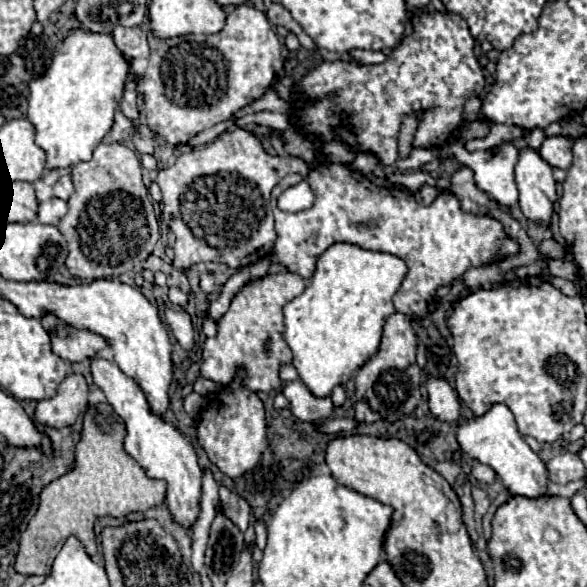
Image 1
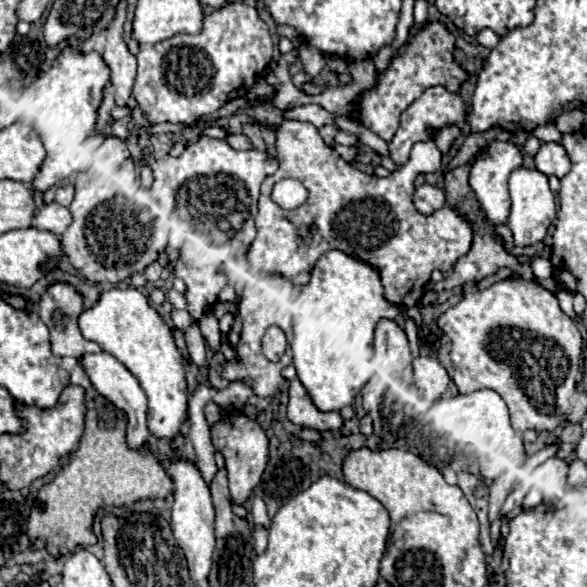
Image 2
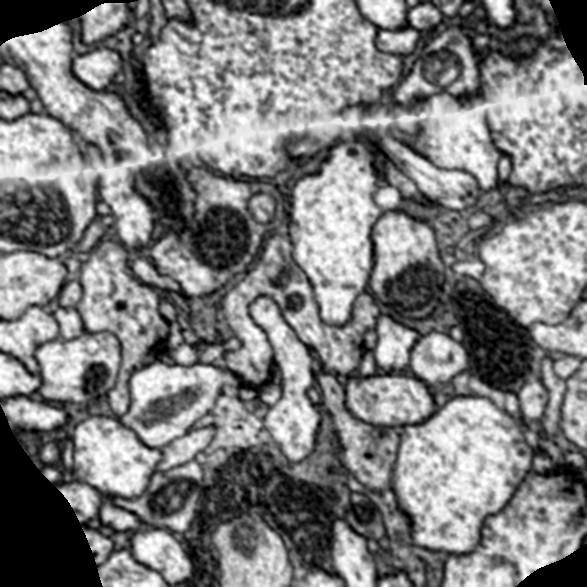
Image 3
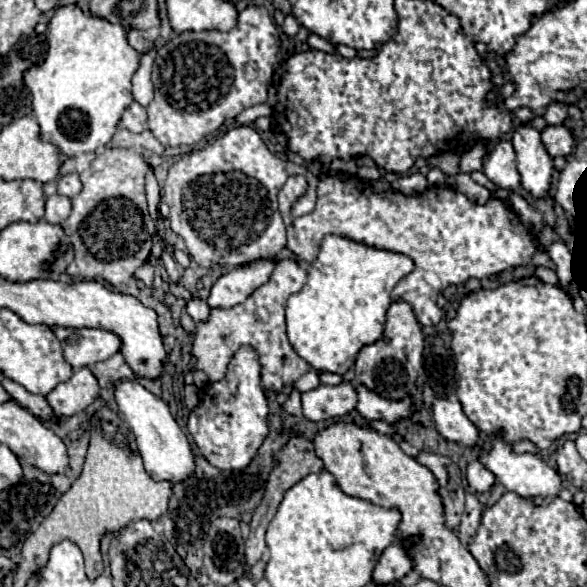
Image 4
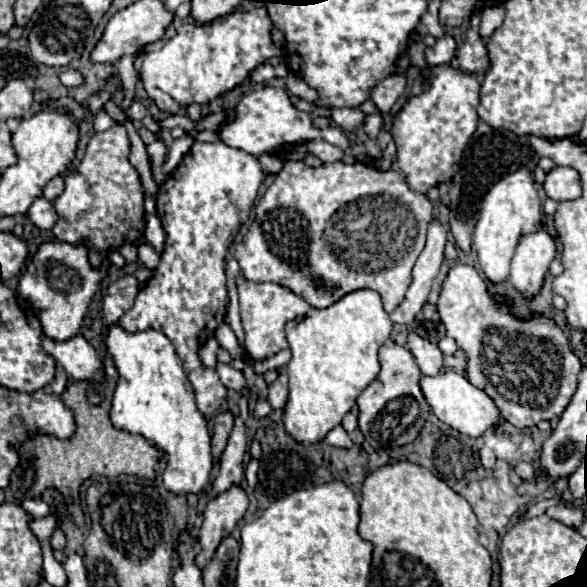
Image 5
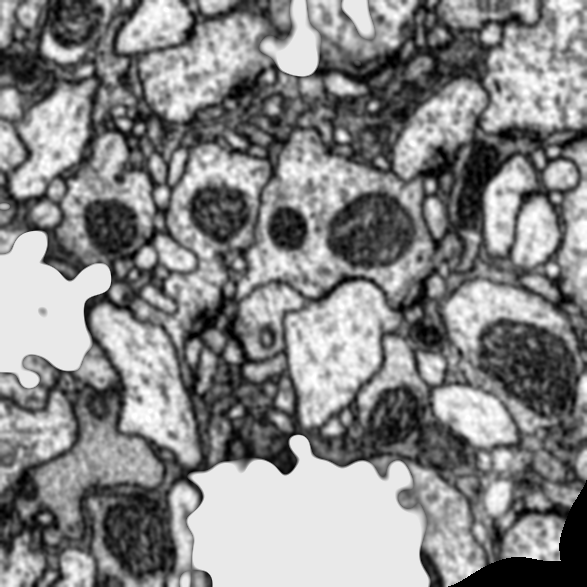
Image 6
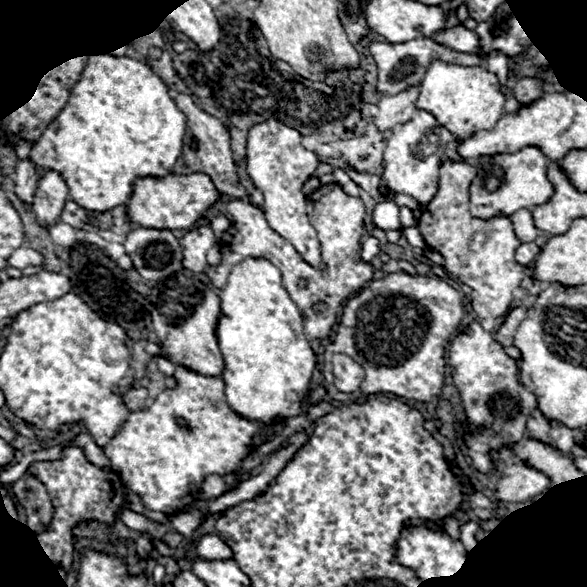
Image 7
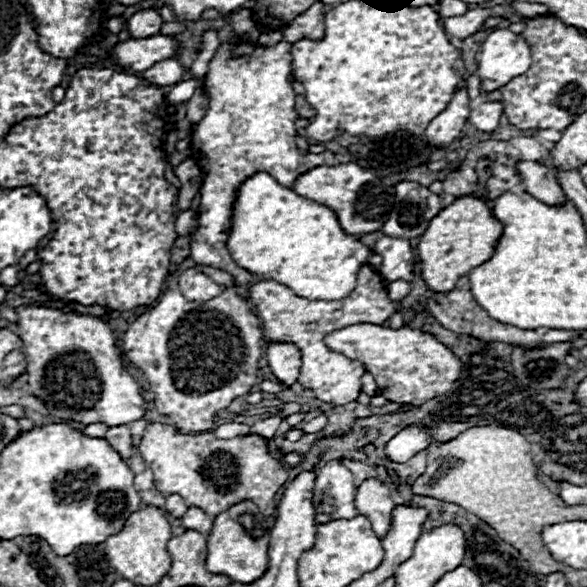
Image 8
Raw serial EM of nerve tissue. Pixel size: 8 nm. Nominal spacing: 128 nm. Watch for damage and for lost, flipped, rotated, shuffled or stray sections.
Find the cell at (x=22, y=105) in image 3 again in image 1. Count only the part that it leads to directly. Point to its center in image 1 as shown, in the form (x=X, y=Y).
(x=118, y=0)

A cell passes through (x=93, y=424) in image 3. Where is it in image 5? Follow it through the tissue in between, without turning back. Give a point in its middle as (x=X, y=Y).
(x=10, y=355)

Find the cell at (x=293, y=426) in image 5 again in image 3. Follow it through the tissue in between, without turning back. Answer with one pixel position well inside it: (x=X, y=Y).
(x=333, y=212)

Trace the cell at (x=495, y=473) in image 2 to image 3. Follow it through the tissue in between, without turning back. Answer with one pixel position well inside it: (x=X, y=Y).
(x=565, y=368)

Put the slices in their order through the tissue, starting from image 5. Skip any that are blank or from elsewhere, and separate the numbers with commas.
5, 6, 2, 1, 4, 8, 7, 3

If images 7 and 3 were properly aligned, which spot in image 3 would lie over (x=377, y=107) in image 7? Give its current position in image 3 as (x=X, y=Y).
(x=191, y=464)

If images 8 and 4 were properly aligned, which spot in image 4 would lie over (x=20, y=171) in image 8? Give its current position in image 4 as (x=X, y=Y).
(x=402, y=14)

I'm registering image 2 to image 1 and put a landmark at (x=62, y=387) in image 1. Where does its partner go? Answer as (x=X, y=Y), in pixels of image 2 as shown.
(x=68, y=392)

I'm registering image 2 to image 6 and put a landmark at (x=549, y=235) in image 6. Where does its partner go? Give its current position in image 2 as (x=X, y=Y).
(x=543, y=230)

